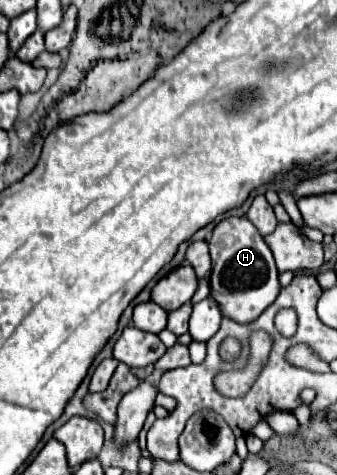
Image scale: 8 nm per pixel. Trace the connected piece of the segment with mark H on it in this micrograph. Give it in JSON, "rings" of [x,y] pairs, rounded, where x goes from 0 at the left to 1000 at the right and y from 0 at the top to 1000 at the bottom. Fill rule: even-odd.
{"rings":[[[721,455],[721,459],[668,459],[656,463],[632,497],[620,505],[626,526],[626,627],[644,632],[656,661],[691,678],[739,682],[774,665],[774,657],[822,627],[828,602],[828,573],[816,564],[816,547],[804,522],[786,514],[763,480]]]}

